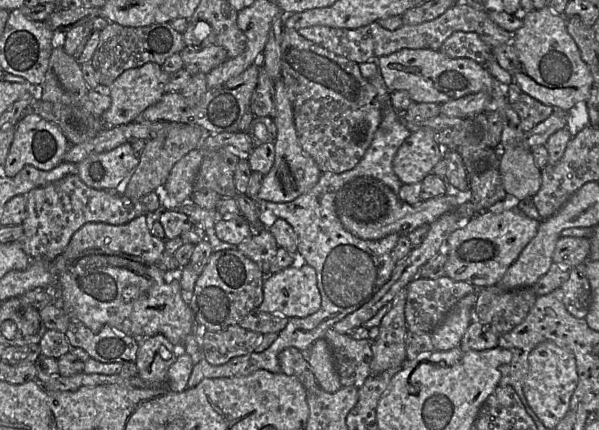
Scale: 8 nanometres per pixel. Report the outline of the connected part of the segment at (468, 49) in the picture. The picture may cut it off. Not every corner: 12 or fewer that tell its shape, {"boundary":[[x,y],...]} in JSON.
{"boundary":[[456,31],[440,52],[484,65],[491,47],[475,32]]}

